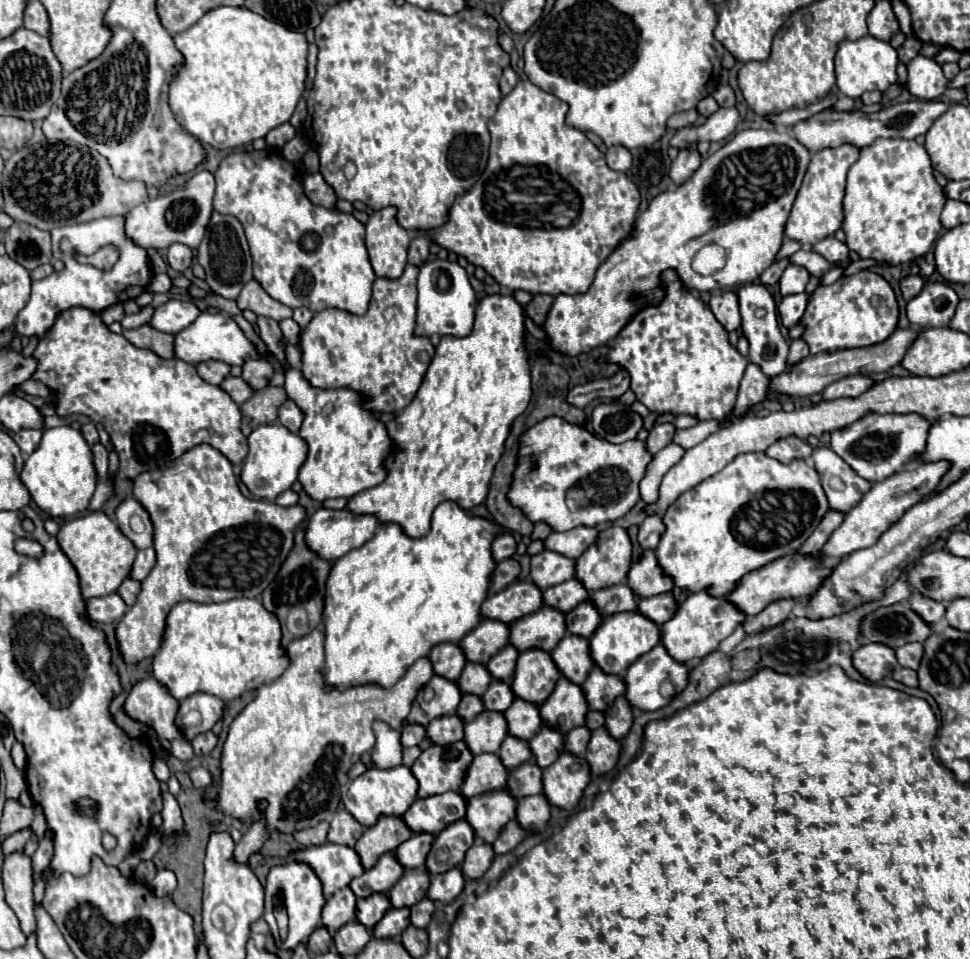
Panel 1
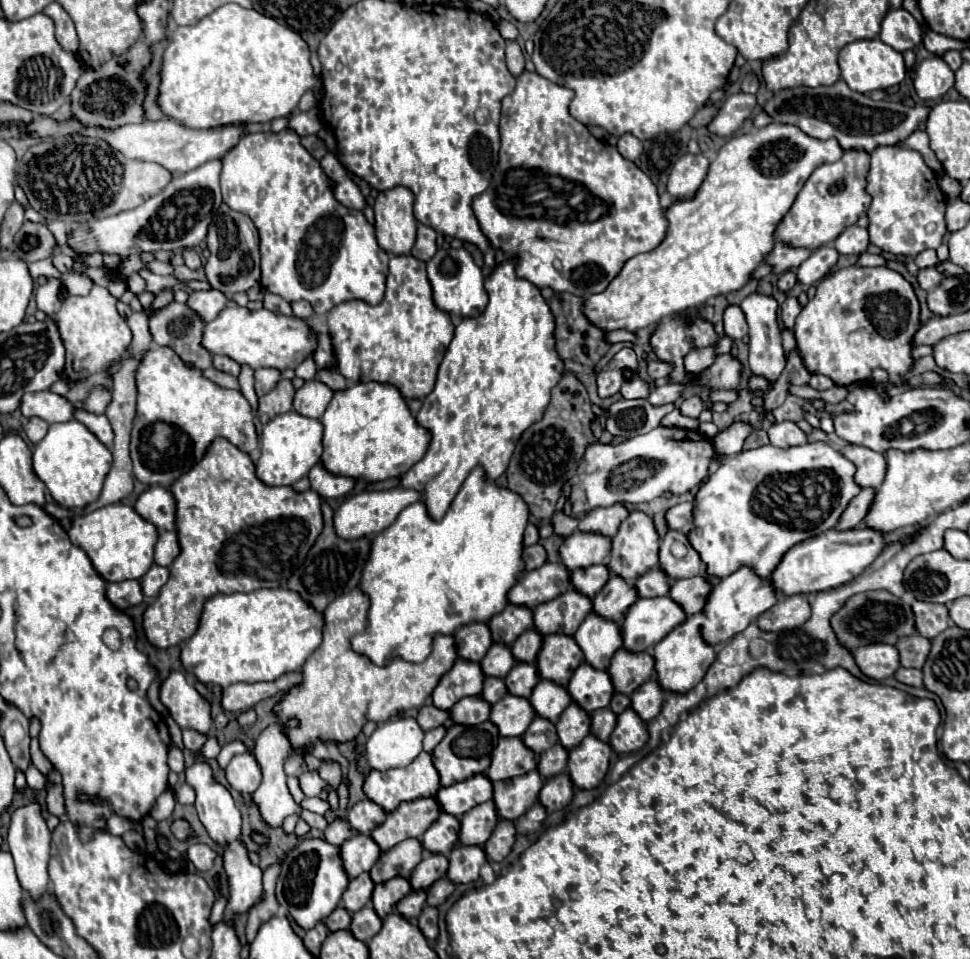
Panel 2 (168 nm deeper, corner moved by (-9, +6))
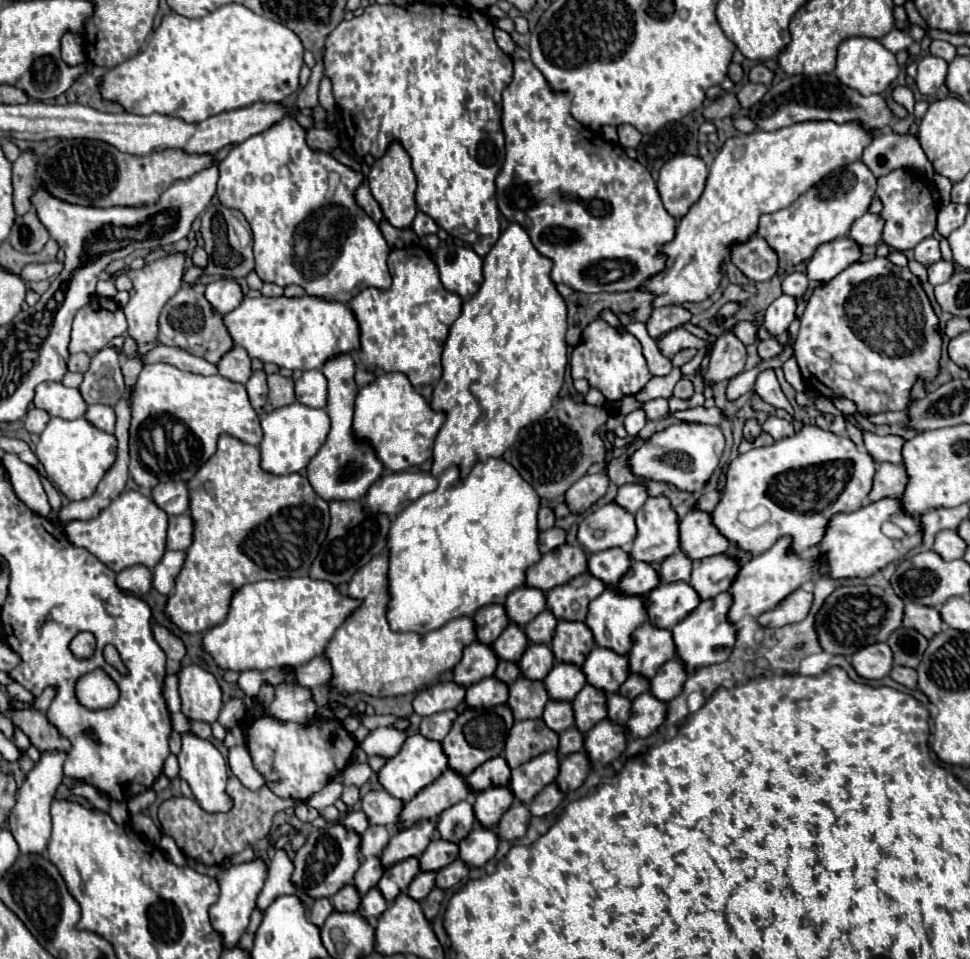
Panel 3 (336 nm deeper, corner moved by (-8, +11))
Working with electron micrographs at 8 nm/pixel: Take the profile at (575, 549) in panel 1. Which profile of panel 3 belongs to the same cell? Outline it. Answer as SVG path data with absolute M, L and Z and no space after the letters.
M634 482L634 484L624 484L618 490L618 496L614 498L618 500L618 504L622 504L622 508L630 508L630 512L638 512L644 502L648 500L648 488L646 484Z

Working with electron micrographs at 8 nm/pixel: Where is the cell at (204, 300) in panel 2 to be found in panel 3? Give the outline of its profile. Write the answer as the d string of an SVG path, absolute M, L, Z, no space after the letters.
M222 278L222 280L210 282L206 286L206 298L218 312L228 314L240 306L240 302L244 300L244 294L242 294L242 288L236 280Z

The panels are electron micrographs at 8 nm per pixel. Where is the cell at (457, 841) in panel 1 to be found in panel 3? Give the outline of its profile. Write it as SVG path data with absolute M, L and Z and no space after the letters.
M494 786L488 790L482 790L474 802L476 818L484 828L498 826L502 814L510 808L514 802L514 794L508 786Z

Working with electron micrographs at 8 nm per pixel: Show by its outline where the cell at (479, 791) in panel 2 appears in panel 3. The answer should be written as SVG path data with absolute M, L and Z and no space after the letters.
M496 756L492 760L488 760L486 764L478 766L470 776L466 776L468 784L472 790L482 792L486 788L492 786L508 786L510 782L510 766L502 756Z

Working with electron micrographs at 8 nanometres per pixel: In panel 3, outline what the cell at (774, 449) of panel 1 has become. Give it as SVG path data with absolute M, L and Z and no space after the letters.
M768 416L768 420L762 424L762 430L766 430L774 440L794 434L794 426L788 420L782 420L778 416Z

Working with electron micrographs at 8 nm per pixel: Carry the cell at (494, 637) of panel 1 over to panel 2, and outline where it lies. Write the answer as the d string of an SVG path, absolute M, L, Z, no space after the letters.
M507 605L487 625L491 629L493 643L497 643L497 645L507 645L509 643L511 645L523 631L533 627L531 609L517 607L517 605Z

